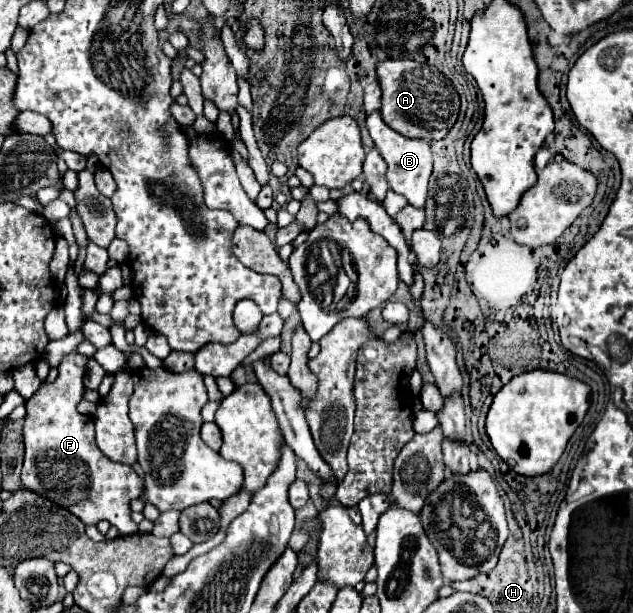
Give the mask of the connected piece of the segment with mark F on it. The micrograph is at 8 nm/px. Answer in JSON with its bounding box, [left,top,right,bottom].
[21,350,143,536]

